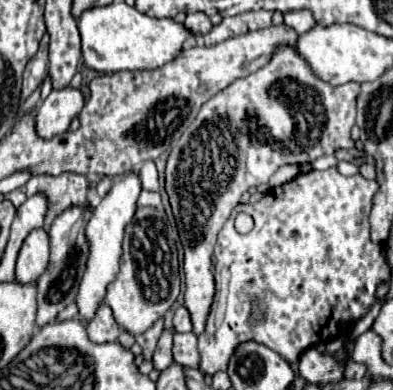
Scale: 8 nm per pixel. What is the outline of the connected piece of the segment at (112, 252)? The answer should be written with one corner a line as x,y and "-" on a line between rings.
125,173
119,177
119,181
113,183
113,187
109,189
109,193
101,199
101,203
93,209
93,215
85,227
85,239
89,243
89,257
87,257
87,265
85,265
85,275
81,279
79,285
79,293
75,297
77,309
79,309
79,321
83,325
87,325
95,311
99,309
99,305
105,299
107,293
107,285
113,283
113,279
117,277
119,271
119,259
121,259
121,241
123,241
123,233
127,223
133,219
135,211
137,211
137,199
141,193
141,179
137,173

